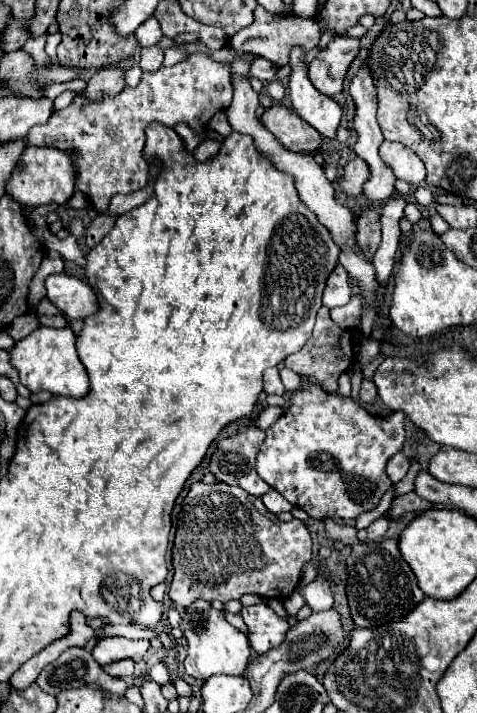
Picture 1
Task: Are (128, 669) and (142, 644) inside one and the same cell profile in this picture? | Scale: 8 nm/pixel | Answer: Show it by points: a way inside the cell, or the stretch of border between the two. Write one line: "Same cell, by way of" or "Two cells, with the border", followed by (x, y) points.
Two cells, with the border (103, 666), (109, 665), (110, 663), (115, 663), (116, 661), (123, 661), (124, 659), (133, 659), (135, 661)

